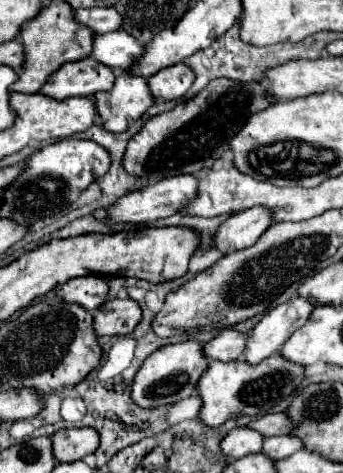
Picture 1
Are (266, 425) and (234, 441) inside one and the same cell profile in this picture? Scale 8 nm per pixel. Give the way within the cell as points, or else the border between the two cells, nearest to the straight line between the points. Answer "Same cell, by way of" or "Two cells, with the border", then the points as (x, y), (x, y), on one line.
Two cells, with the border (248, 426), (249, 428), (252, 428), (253, 430), (260, 432), (265, 437)

